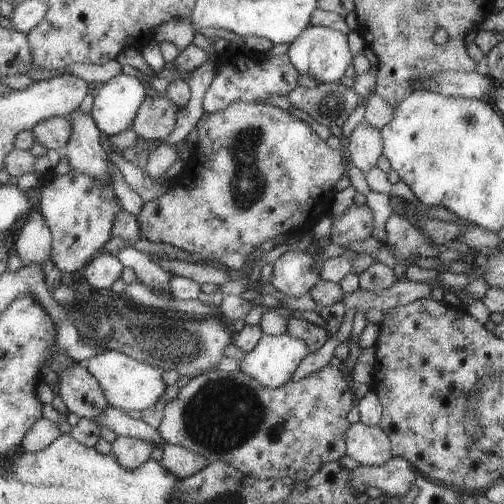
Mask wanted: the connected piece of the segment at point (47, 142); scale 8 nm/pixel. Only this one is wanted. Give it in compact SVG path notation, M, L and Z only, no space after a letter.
M71 115L67 117L52 117L42 120L42 123L32 129L38 143L47 149L65 148L74 136L74 122Z

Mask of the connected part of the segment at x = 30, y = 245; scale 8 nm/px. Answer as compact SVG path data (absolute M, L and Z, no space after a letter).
M34 210L19 235L17 252L23 258L25 266L46 264L52 259L54 235L45 214Z

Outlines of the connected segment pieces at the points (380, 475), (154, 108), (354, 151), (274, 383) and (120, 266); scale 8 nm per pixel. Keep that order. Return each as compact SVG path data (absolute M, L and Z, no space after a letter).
M394 456L382 466L361 465L352 471L358 492L366 492L370 486L380 488L388 496L404 496L418 478L412 464L402 456Z
M166 95L147 96L136 113L132 130L147 142L158 142L174 131L178 110Z
M360 122L353 130L349 142L349 156L352 164L361 170L364 174L367 173L372 167L377 166L378 159L384 154L384 137L381 130L374 128L373 125L364 124Z
M288 332L276 336L264 334L260 342L240 359L239 370L260 381L266 388L278 388L293 378L294 371L310 353L311 349L307 341L298 336L290 336Z
M104 251L87 265L85 276L98 290L109 289L122 278L126 266L117 254Z

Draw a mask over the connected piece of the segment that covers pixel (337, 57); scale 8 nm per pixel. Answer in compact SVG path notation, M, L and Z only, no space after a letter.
M309 25L301 32L288 49L288 56L301 74L314 78L319 84L338 82L346 72L348 66L352 66L352 54L348 48L347 34L330 27Z

